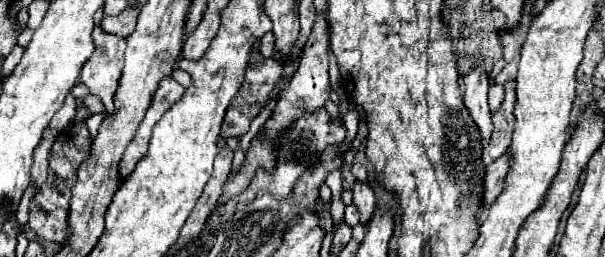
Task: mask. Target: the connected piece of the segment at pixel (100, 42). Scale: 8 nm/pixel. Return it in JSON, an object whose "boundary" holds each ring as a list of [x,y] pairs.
{"boundary":[[[95,26],[93,30],[93,38],[95,38],[95,54],[87,60],[87,66],[83,66],[81,70],[81,82],[89,88],[91,94],[99,96],[107,108],[107,114],[113,110],[113,94],[115,94],[115,86],[119,80],[119,74],[123,70],[123,54],[125,54],[125,38],[115,36],[115,34],[107,34],[103,32],[99,26]]]}

